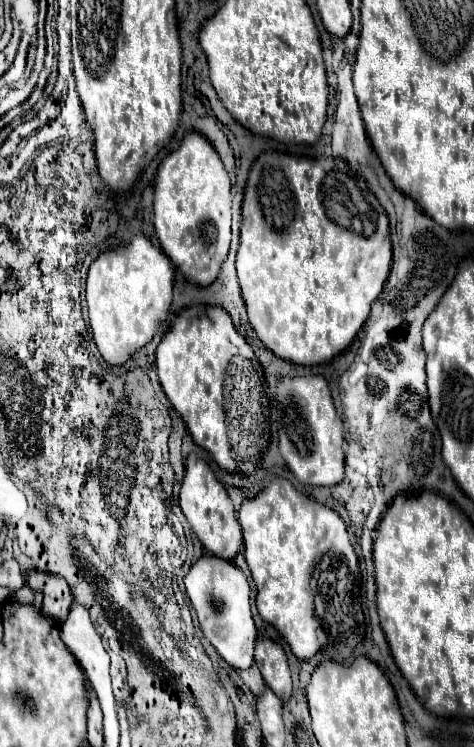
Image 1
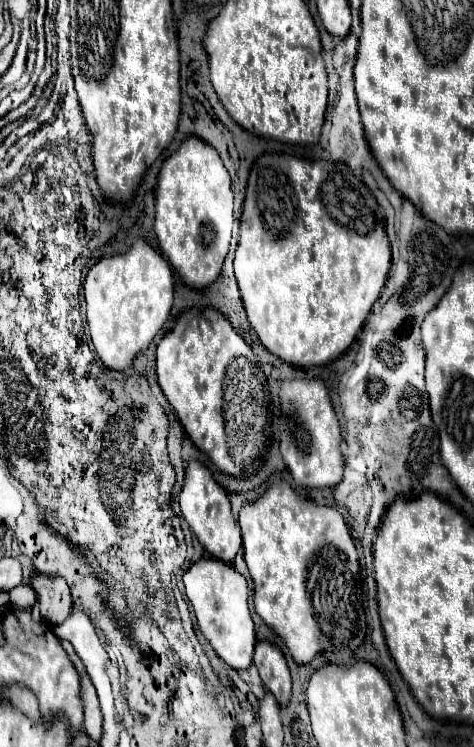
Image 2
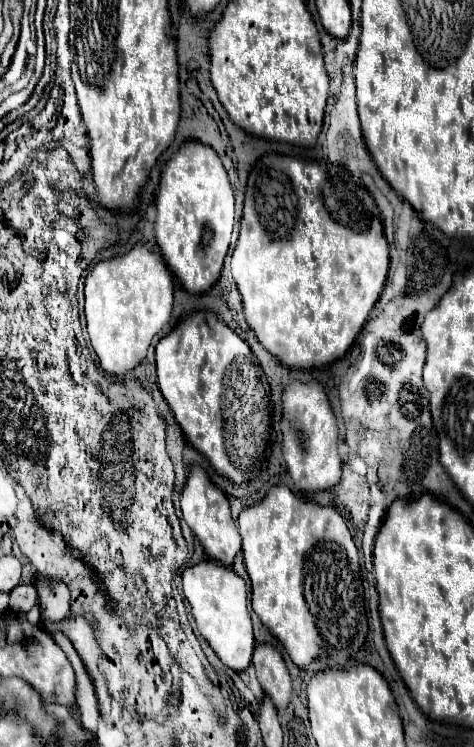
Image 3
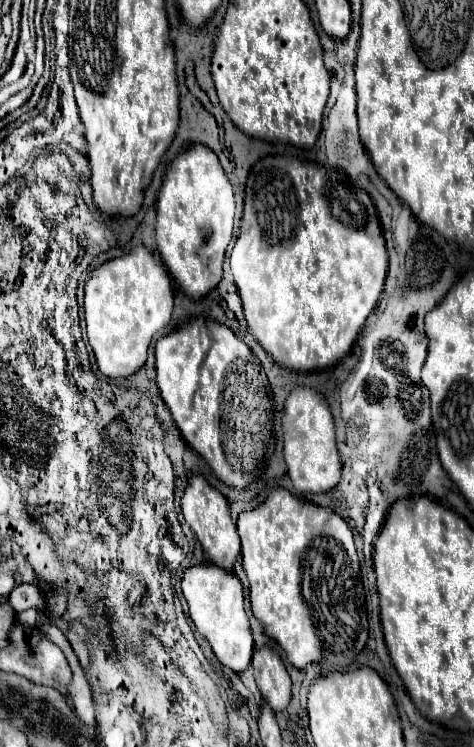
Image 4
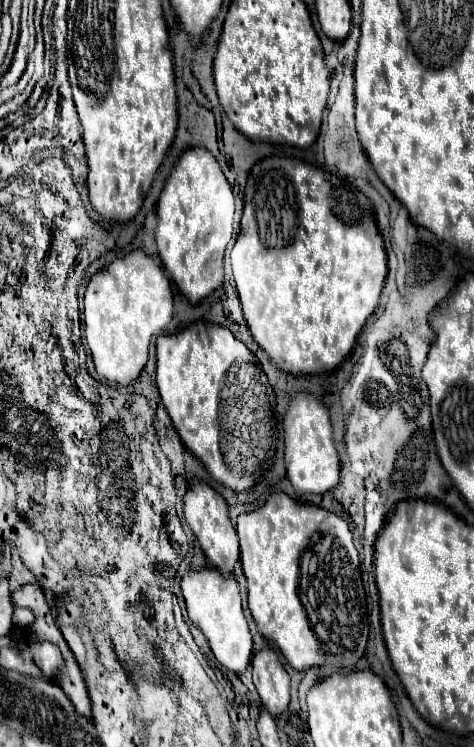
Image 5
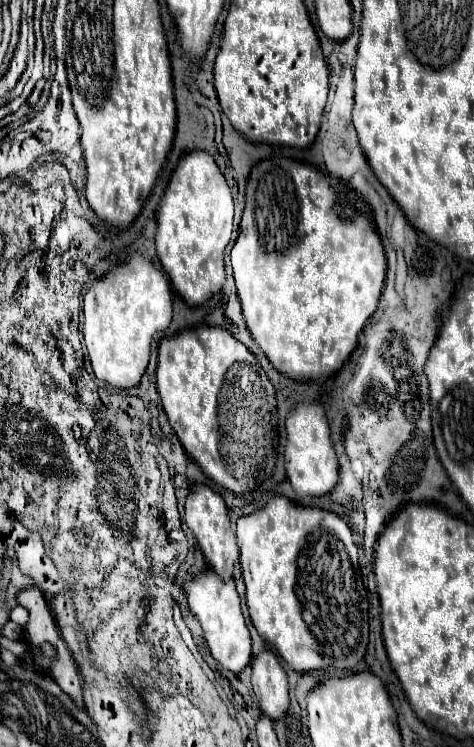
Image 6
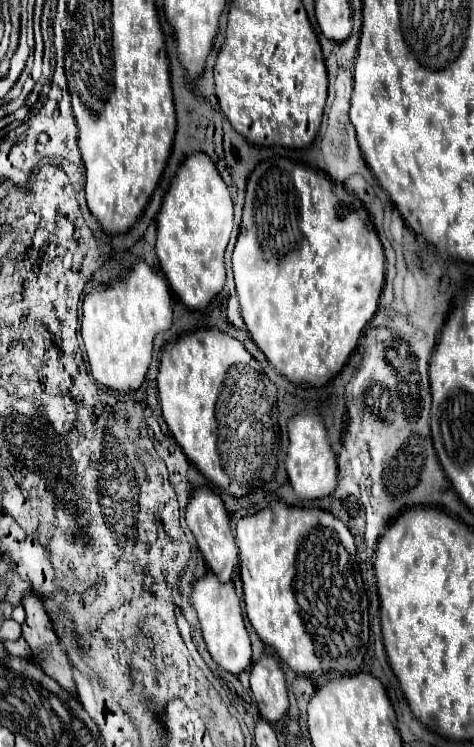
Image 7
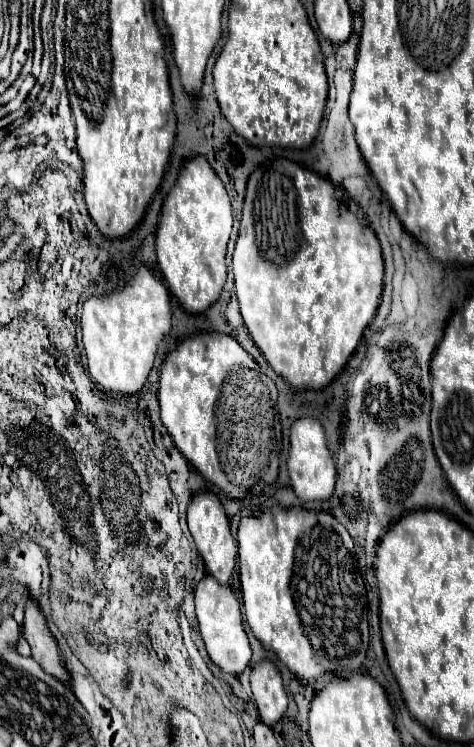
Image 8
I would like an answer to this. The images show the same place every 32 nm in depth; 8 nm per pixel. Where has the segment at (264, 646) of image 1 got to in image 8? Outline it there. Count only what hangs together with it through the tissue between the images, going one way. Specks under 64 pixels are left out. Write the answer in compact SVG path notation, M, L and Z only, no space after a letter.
M262 660L258 666L254 666L250 684L260 720L272 728L288 708L288 696L282 686L282 676L270 660Z

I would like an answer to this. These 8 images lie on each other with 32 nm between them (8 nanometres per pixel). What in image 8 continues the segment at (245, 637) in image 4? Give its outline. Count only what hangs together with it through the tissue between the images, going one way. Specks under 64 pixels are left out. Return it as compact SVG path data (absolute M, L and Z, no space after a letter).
M204 576L196 590L194 590L194 600L196 600L196 618L198 618L198 628L206 644L206 652L210 660L222 668L224 672L230 672L238 676L248 664L250 664L250 644L248 636L242 626L242 612L240 612L240 602L236 600L234 592L230 586L222 588L212 576Z

